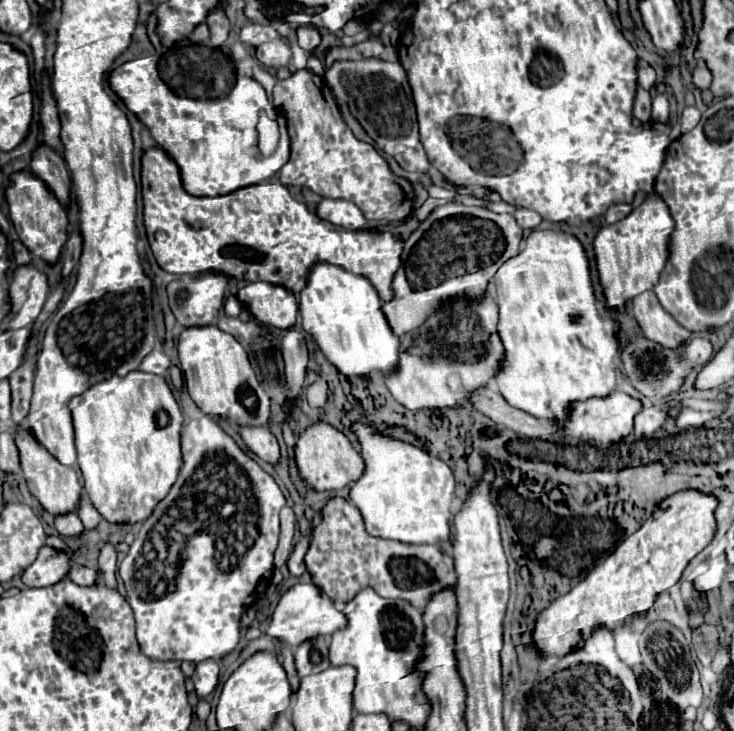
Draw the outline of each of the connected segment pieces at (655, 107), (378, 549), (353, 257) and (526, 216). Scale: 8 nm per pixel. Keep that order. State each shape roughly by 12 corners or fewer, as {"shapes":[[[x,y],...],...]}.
{"shapes":[[[658,93],[652,101],[652,119],[668,123],[668,97]],[[332,497],[304,555],[334,605],[364,587],[424,609],[456,585],[452,542],[372,537]],[[142,153],[144,227],[168,273],[296,295],[316,261],[392,297],[402,241],[346,231],[282,183],[194,197]],[[516,209],[514,217],[522,229],[536,229],[542,221],[536,211]]]}

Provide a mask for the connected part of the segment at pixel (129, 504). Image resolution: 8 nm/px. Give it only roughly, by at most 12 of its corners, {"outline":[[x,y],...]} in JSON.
{"outline":[[144,371],[72,397],[92,505],[134,525],[182,465],[182,413]]}

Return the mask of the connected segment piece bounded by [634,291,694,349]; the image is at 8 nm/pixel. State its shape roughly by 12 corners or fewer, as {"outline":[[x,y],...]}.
{"outline":[[654,291],[634,297],[644,337],[678,349],[694,335],[664,311]]}

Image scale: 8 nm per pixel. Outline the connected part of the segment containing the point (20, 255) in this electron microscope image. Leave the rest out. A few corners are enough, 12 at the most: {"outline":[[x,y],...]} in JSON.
{"outline":[[12,241],[14,261],[26,265],[32,261],[28,249],[20,241]]}

